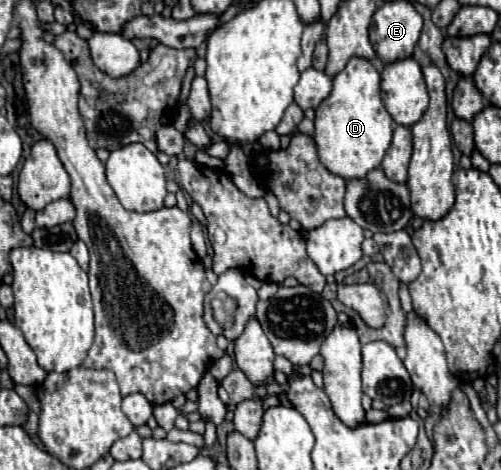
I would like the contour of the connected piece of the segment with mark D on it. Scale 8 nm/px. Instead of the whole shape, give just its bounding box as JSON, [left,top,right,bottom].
[313,58,393,180]

